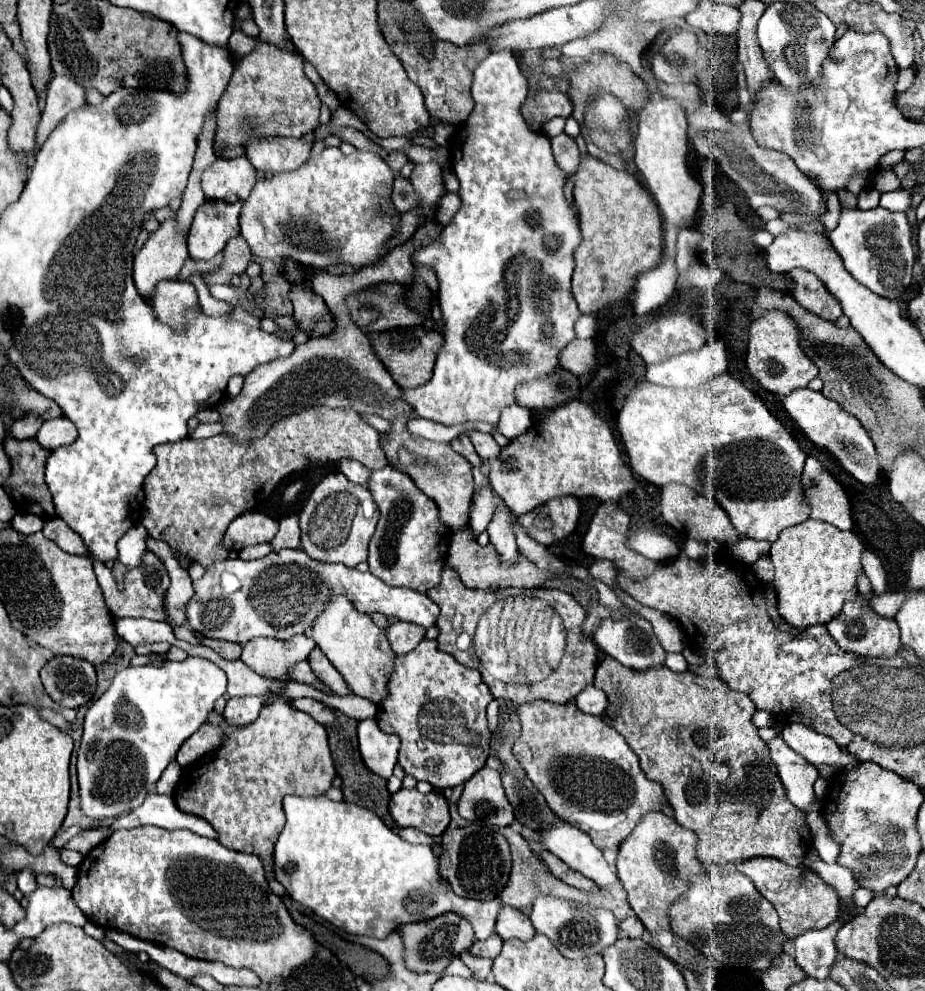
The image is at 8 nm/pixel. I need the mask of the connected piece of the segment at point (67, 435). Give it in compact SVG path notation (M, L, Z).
M56 417L56 419L44 421L36 439L46 449L56 449L60 445L74 443L76 441L76 425L68 417Z

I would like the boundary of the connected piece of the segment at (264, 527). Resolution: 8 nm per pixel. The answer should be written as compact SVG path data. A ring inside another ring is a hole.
M246 511L240 519L234 519L224 535L224 547L232 553L242 551L248 545L272 541L278 533L278 523L262 511Z

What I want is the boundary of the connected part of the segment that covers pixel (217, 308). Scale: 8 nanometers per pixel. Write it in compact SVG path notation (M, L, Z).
M194 273L190 275L190 283L196 287L198 291L198 297L200 297L200 307L206 315L224 315L224 313L230 313L232 311L232 305L230 303L224 303L224 301L218 301L210 295L204 279L200 277L200 273Z

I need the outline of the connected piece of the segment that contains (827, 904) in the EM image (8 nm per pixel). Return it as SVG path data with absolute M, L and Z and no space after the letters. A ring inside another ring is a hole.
M754 857L734 865L734 871L744 873L756 885L756 889L776 907L780 915L782 931L794 939L810 929L824 929L838 919L840 899L832 887L828 887L822 877L818 877L812 869L798 865L790 867L772 857Z

